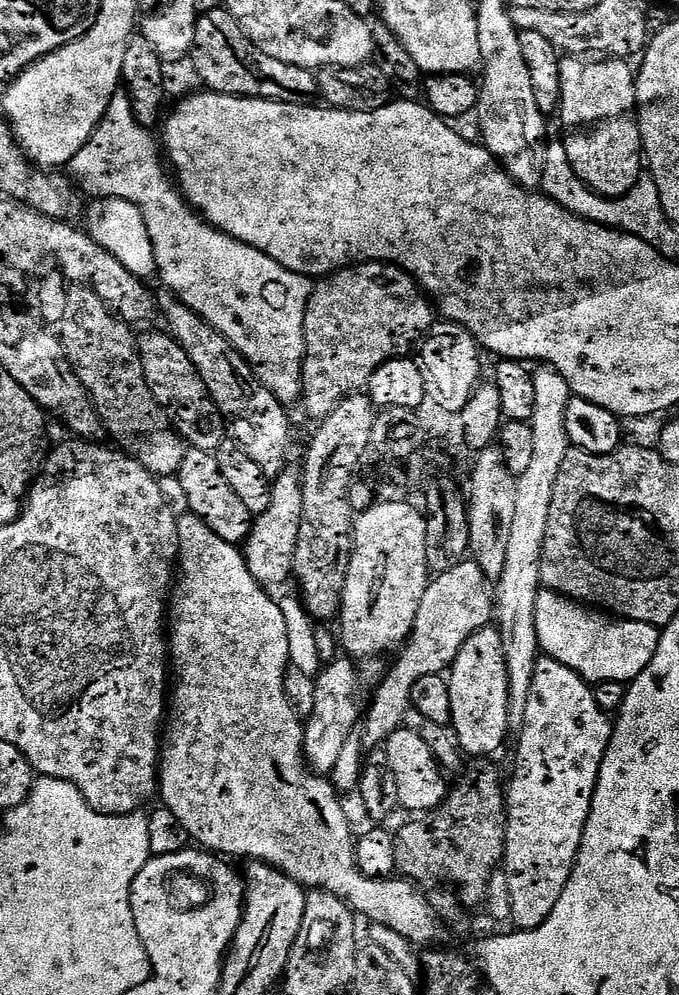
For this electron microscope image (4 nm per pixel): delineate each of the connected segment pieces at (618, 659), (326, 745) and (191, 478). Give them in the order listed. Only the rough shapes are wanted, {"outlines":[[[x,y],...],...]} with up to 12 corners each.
{"outlines":[[[551,590],[539,647],[589,685],[636,680],[661,629]],[[350,660],[315,679],[304,757],[328,776],[357,728],[360,678]],[[185,451],[178,473],[191,515],[240,546],[254,512],[219,455]]]}

